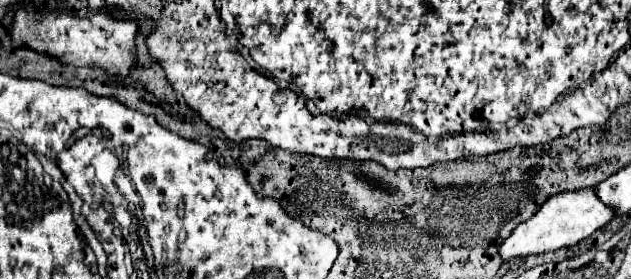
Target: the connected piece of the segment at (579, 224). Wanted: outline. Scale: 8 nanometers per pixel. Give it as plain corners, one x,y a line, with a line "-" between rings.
583,187
581,191
559,193
559,195
553,195
551,199
547,199
543,203
543,207
531,219
521,223
511,233
511,237
501,243
499,253
501,253
503,261
509,261
511,257
525,257
525,255
533,255
533,253
547,253
547,251
555,251
561,247
571,247
571,245
577,245
579,241
587,239
591,233
595,233
603,225
607,225
613,217
615,217
613,207
601,203
601,199
597,199
597,193
593,191
593,187

